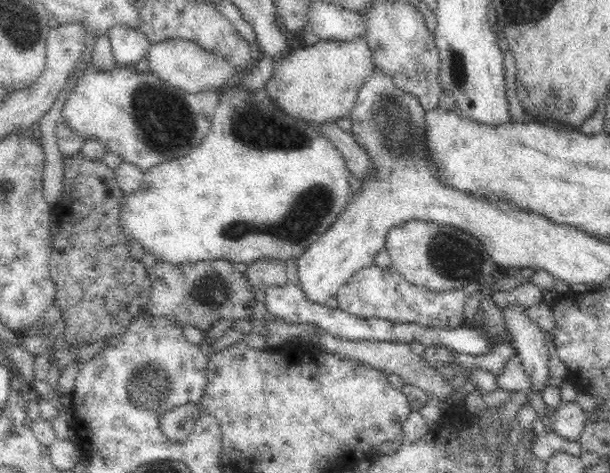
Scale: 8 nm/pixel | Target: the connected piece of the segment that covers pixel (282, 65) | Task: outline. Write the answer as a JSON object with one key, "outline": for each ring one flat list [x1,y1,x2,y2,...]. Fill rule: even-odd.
{"outline":[[355,36,343,41,318,41,305,48,299,48,274,63,273,75,265,89,271,98,288,114,297,119,309,122,336,122,351,116,353,105,363,85,375,73,377,64,373,58,373,50,365,36]]}

